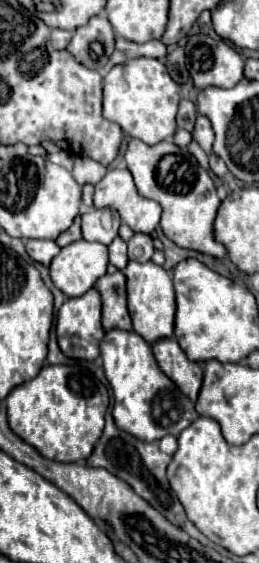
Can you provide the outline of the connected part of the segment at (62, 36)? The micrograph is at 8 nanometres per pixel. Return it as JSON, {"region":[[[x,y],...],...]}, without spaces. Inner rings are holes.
{"region":[[[53,29],[53,33],[51,33],[51,45],[55,47],[55,49],[65,49],[67,45],[69,45],[69,41],[71,41],[71,31],[63,31],[63,29]]]}

